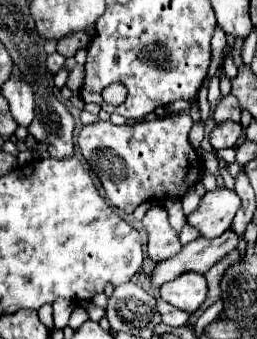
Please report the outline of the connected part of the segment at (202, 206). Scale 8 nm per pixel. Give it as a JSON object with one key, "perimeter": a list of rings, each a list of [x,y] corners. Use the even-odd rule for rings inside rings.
{"perimeter":[[[217,188],[201,198],[197,210],[187,216],[187,224],[197,228],[203,238],[215,238],[229,230],[239,206],[241,200],[233,190]]]}

